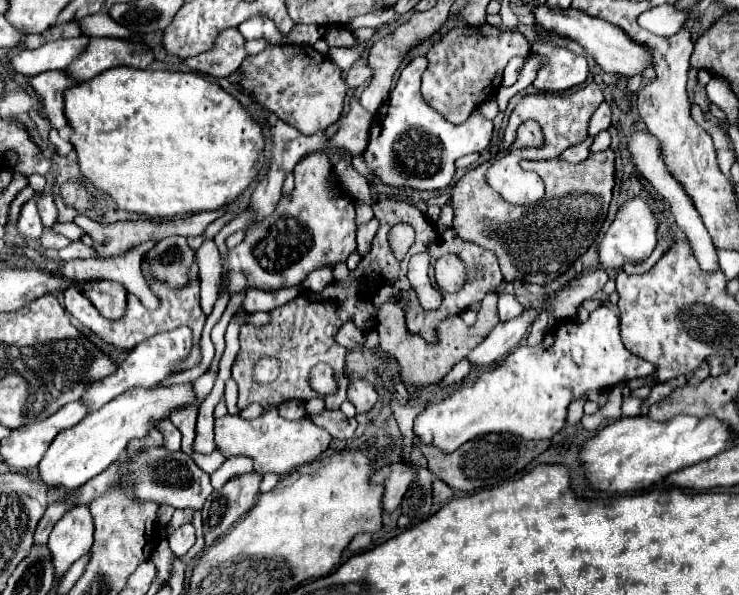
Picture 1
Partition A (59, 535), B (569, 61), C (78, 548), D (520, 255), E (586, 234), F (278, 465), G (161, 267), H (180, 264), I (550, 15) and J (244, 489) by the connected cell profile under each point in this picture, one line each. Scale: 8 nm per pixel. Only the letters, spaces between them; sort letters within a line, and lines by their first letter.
A C
B
D E
F
G H
I
J

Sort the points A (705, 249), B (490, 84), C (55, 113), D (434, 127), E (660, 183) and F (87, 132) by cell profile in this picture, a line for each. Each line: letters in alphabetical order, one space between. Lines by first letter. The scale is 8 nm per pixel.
A E
B
C
D
F

